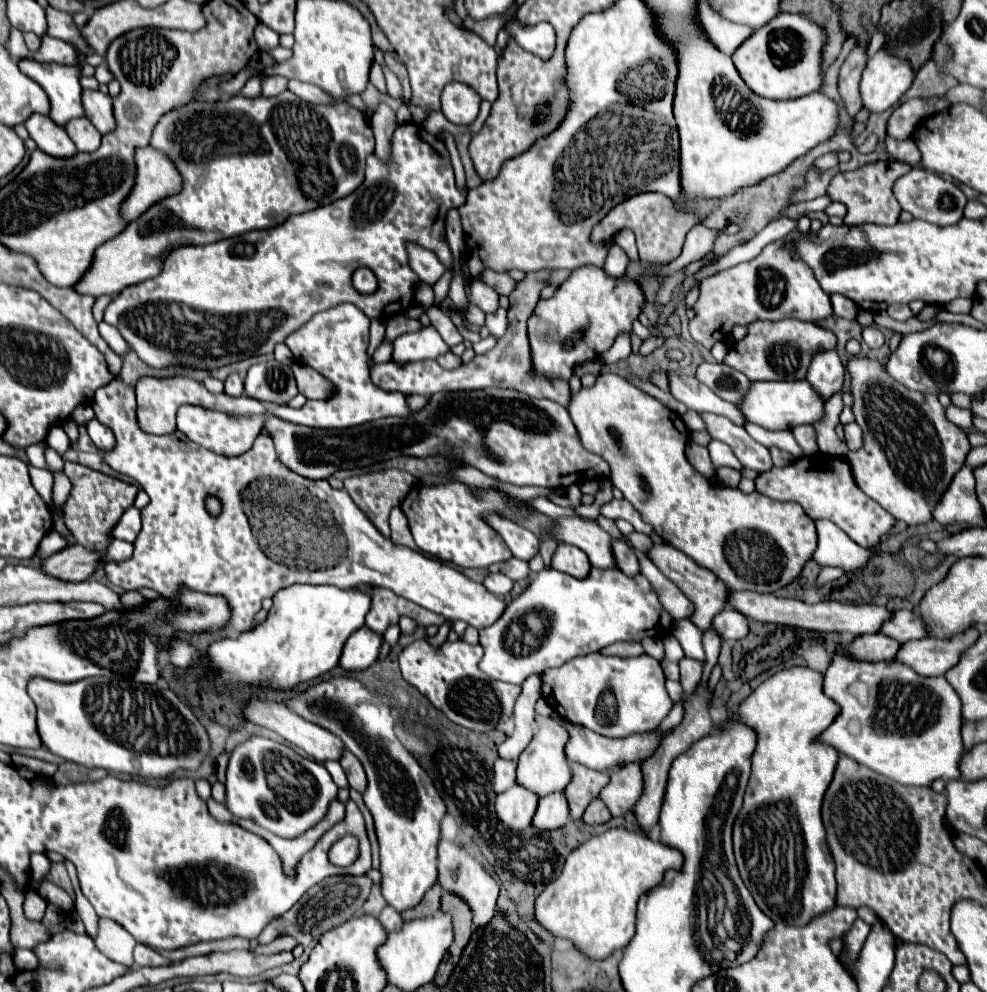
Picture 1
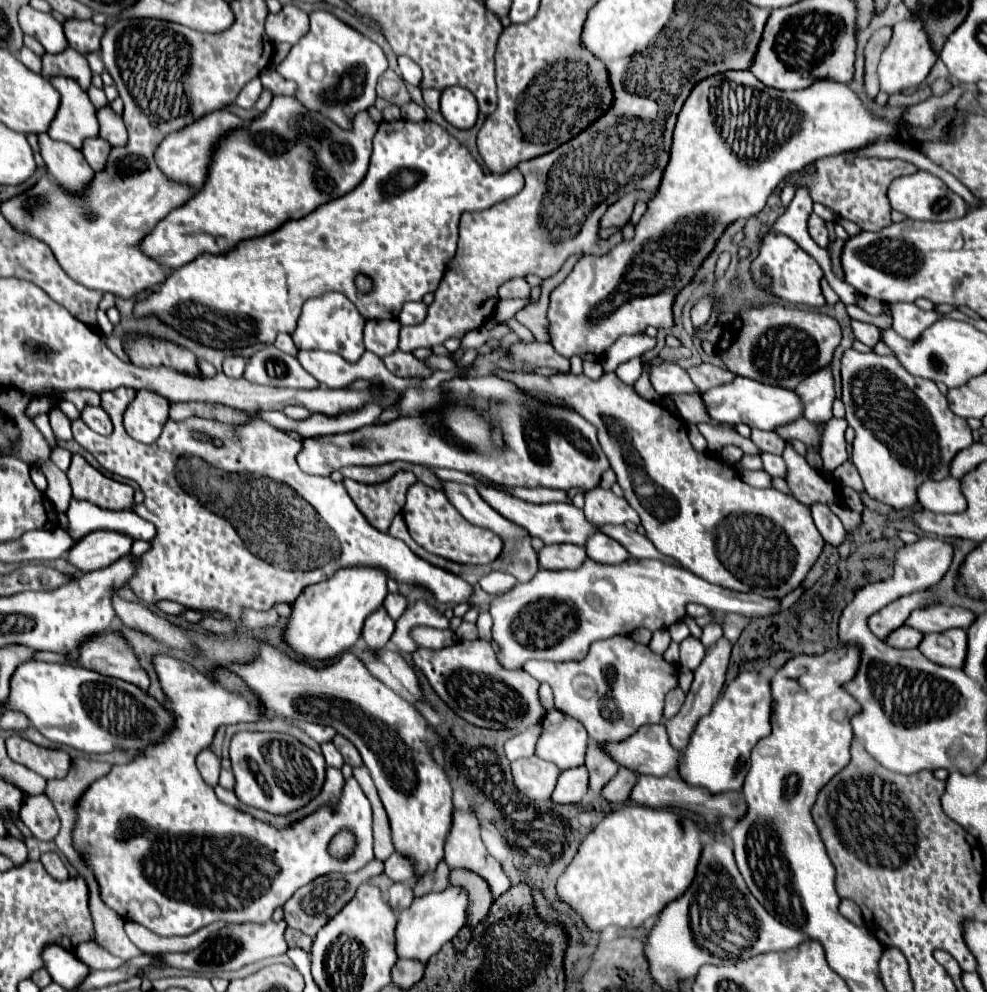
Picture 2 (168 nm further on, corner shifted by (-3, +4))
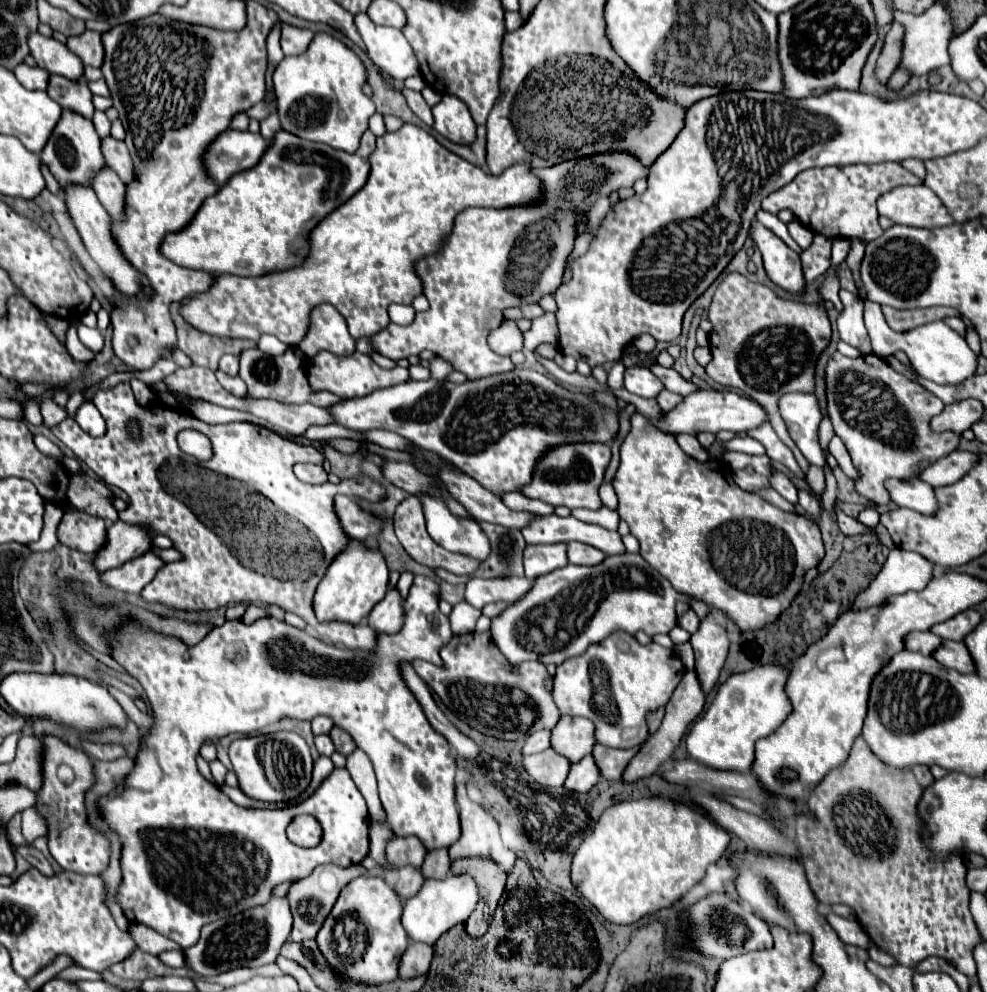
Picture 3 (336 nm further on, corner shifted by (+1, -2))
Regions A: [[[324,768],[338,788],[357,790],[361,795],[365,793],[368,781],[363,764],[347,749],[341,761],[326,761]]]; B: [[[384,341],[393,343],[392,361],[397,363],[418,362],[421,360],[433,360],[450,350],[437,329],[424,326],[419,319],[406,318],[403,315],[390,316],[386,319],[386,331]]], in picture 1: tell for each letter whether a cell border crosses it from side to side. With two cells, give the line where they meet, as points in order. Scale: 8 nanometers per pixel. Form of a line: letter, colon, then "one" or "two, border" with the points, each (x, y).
A: two, border (340, 761), (340, 766), (350, 788)
B: two, border (424, 326), (417, 331), (413, 330), (402, 333), (392, 342)

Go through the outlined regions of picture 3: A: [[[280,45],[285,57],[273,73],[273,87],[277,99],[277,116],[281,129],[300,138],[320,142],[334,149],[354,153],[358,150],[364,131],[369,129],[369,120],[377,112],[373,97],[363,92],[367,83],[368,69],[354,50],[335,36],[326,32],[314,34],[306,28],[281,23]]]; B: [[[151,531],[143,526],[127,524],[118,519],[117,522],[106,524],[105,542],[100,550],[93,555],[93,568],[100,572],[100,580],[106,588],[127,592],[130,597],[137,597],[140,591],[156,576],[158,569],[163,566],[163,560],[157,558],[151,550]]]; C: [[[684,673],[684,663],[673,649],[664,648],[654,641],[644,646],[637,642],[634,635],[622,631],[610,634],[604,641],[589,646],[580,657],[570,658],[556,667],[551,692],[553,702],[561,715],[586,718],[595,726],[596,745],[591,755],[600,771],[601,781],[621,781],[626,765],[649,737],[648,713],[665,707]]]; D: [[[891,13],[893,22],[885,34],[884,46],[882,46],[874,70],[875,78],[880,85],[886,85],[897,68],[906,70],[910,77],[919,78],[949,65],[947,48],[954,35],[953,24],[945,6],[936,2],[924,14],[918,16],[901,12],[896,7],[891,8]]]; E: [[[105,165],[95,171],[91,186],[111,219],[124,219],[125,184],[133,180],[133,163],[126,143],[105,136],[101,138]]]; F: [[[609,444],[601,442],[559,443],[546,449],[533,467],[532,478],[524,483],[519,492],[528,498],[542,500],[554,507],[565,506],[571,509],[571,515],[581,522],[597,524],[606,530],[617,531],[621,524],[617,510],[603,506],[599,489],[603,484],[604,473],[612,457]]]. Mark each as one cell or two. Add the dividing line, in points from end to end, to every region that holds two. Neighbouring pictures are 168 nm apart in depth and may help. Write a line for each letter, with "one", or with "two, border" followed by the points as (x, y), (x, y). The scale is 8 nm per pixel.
A: two, border (315, 34), (304, 51), (295, 55), (285, 56)
B: two, border (148, 551), (128, 559), (117, 567), (105, 569), (100, 573)
C: two, border (596, 744), (614, 748), (640, 746)
D: two, border (893, 21), (896, 21), (903, 29), (897, 63), (898, 67)
E: two, border (105, 165), (115, 173), (125, 183)
F: two, border (601, 505), (595, 509), (586, 507), (571, 509)

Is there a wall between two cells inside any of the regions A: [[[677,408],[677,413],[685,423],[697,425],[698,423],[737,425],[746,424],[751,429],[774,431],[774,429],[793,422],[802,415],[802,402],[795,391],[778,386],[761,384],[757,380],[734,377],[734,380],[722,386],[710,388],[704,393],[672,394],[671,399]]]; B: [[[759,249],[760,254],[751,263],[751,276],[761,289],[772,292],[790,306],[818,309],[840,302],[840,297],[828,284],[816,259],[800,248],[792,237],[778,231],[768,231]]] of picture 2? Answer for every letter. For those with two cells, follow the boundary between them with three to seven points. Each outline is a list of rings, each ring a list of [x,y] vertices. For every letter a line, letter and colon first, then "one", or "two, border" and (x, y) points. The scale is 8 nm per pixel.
A: two, border (700, 394), (705, 411), (717, 423)
B: two, border (823, 276), (819, 282), (819, 289), (827, 304)

